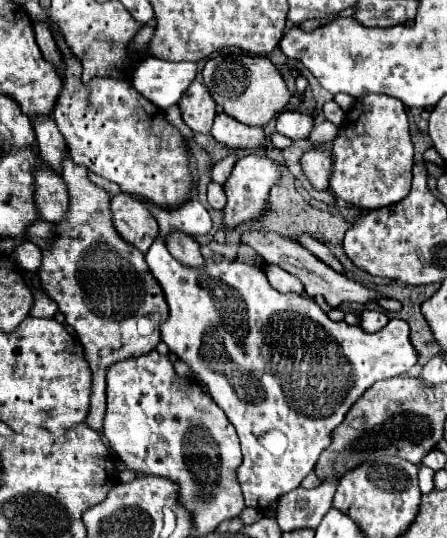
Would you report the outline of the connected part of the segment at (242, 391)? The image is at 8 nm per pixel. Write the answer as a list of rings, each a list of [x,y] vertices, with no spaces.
[[[192,189],[188,205],[176,209],[176,213],[152,209],[152,205],[148,205],[148,209],[154,213],[160,231],[146,253],[146,263],[170,307],[168,321],[160,325],[162,341],[188,365],[192,379],[208,387],[208,395],[224,409],[228,421],[236,427],[244,455],[238,481],[246,507],[268,509],[282,495],[296,489],[314,469],[318,455],[330,445],[330,433],[342,423],[348,409],[370,385],[402,375],[418,361],[408,339],[410,329],[402,319],[390,319],[388,325],[376,333],[364,333],[358,325],[350,327],[344,321],[330,321],[314,299],[296,293],[278,293],[270,287],[262,267],[252,267],[242,259],[208,261],[198,269],[184,267],[168,253],[164,239],[168,233],[184,233],[196,239],[210,231],[212,221],[206,207],[198,201],[198,189]]]

